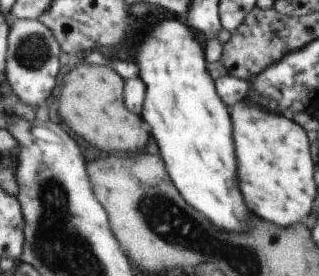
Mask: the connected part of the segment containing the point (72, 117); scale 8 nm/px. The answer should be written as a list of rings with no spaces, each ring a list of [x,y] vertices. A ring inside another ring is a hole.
[[[72,62],[60,79],[60,114],[70,128],[100,150],[106,152],[136,152],[148,144],[150,134],[142,128],[142,118],[132,114],[124,104],[124,80],[108,64]]]

